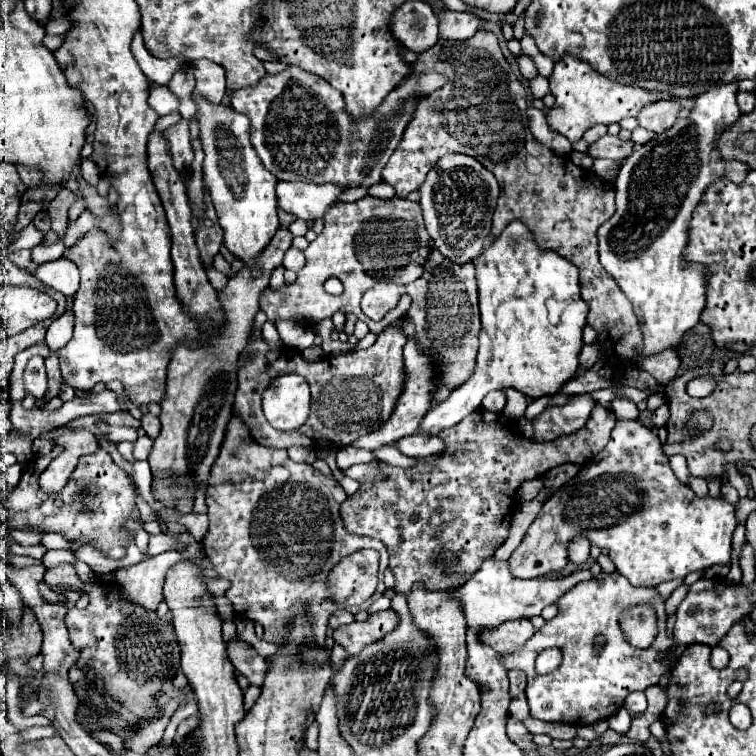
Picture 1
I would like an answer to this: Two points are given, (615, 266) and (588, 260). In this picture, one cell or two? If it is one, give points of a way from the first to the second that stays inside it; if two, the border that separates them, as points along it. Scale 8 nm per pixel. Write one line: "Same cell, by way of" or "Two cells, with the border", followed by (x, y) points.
Two cells, with the border (615, 211), (615, 214), (598, 228), (597, 249), (599, 259), (606, 272), (614, 278), (620, 290), (624, 292), (626, 298), (633, 304), (637, 317)

